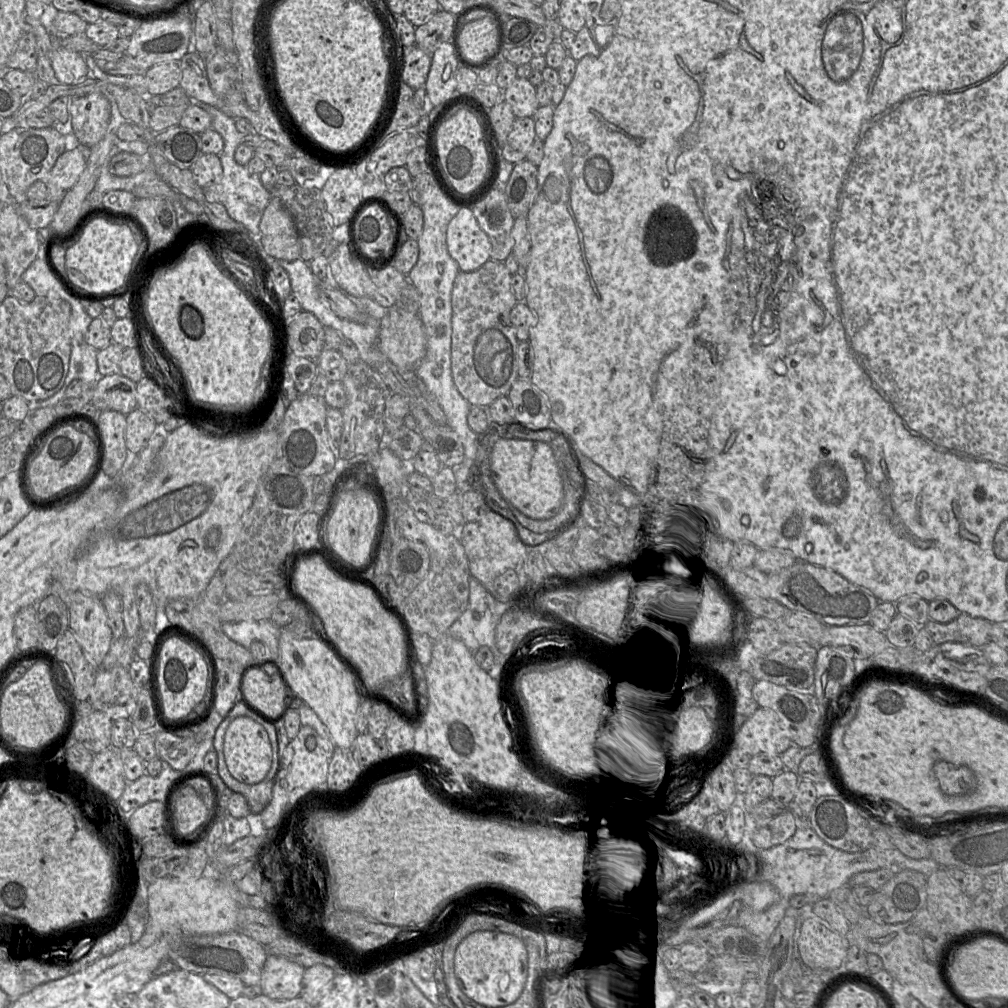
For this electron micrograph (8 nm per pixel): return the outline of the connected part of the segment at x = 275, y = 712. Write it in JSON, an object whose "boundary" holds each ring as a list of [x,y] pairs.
{"boundary":[[[267,668],[252,669],[244,679],[244,694],[247,700],[267,715],[280,716],[287,707],[288,696],[281,680],[275,674],[269,674]]]}

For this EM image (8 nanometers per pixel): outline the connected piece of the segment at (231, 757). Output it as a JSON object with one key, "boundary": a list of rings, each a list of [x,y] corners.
{"boundary":[[[248,716],[236,717],[230,723],[224,735],[223,753],[231,775],[246,784],[263,781],[272,766],[273,751],[268,733],[262,724]]]}

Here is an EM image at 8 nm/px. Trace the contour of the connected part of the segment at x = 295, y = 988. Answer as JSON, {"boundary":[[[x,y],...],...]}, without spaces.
{"boundary":[[[269,954],[261,973],[262,994],[274,1000],[298,997],[304,971],[305,968],[296,962]]]}

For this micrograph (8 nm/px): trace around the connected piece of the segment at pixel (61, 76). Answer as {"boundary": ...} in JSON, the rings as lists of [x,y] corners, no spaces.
{"boundary":[[[54,38],[52,68],[61,84],[76,84],[89,76],[89,69],[82,55],[60,45],[60,38]]]}

